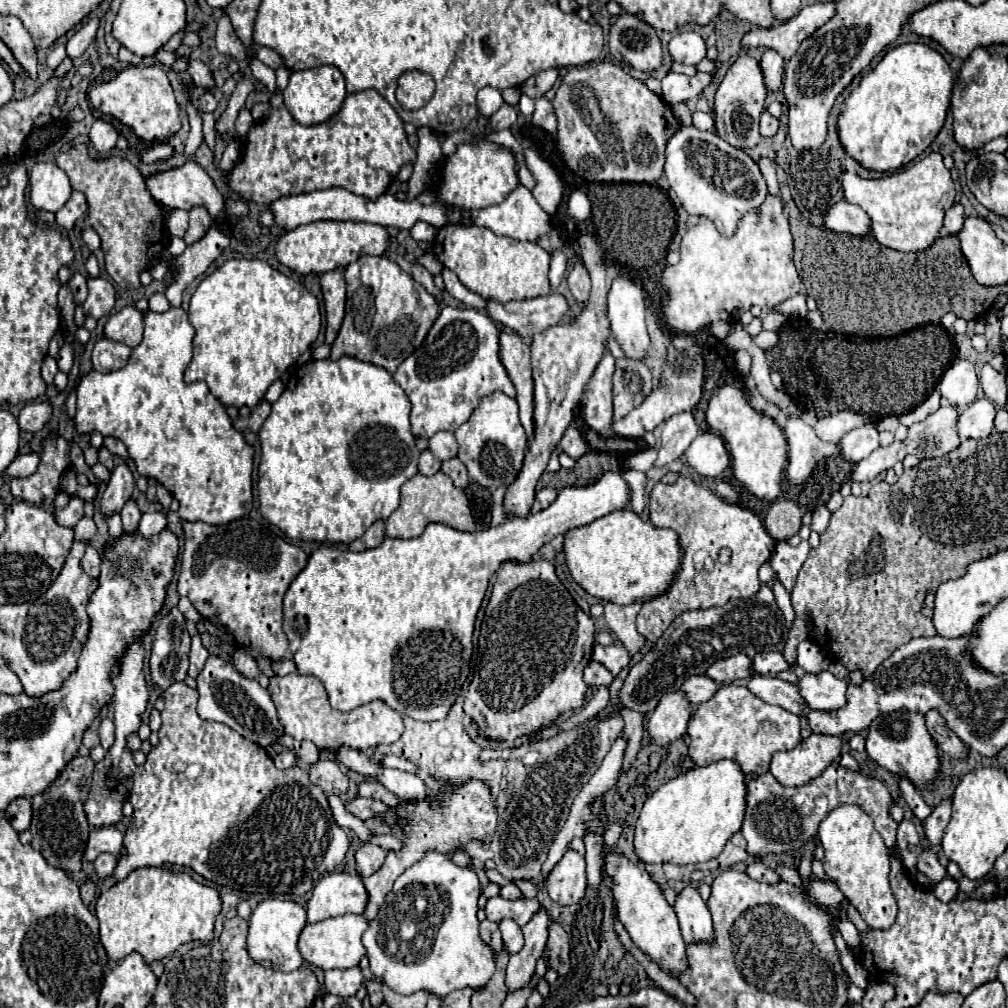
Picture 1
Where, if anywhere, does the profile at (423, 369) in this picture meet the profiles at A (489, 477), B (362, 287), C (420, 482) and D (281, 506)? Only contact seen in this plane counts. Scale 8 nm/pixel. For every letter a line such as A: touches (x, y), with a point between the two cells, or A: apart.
A: touches (478, 403)
B: touches (421, 342)
C: apart
D: touches (409, 401)

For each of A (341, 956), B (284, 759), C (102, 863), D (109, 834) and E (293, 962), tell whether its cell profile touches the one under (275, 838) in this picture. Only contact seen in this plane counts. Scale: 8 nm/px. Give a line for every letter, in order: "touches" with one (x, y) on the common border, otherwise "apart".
A: apart
B: touches (281, 768)
C: touches (115, 868)
D: touches (123, 846)
E: touches (281, 899)

